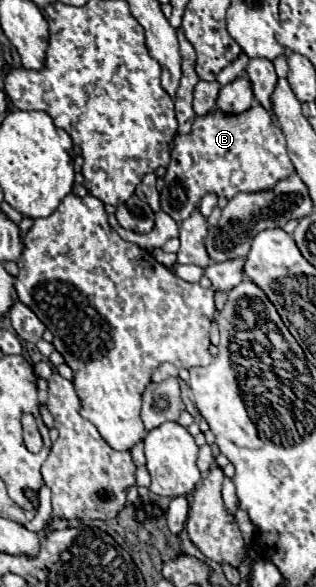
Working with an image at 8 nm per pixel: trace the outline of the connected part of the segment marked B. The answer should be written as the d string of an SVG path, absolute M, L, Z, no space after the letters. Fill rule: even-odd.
M257 102L241 114L225 114L221 110L213 110L205 116L195 116L191 132L175 136L173 150L177 150L177 160L171 160L171 174L167 174L171 188L165 186L161 190L161 208L175 222L189 218L191 212L201 204L201 198L209 192L225 198L233 198L237 192L259 192L265 188L273 188L277 180L283 180L295 170L285 148L285 138L281 136L273 114Z

